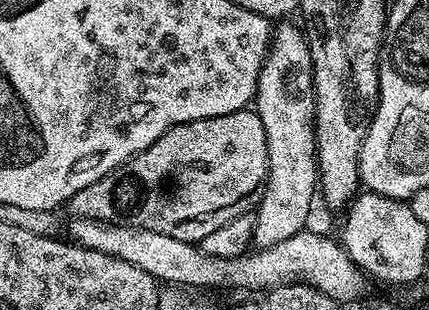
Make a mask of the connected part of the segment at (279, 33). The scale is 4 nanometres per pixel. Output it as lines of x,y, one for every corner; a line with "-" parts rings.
291,22
280,23
271,33
271,47
263,59
253,101
253,111
261,118
261,126
265,126
267,143
265,191
262,193
263,201
259,204
259,214
253,218
253,240
259,248
271,247
304,231
308,227
307,219
311,216
311,203
317,200
319,170
315,162
315,85
311,74
311,51
304,29
298,23
287,23

